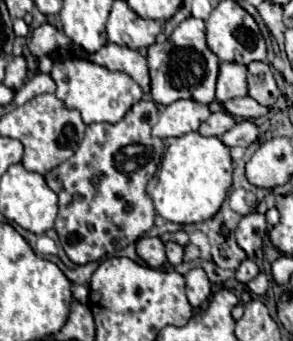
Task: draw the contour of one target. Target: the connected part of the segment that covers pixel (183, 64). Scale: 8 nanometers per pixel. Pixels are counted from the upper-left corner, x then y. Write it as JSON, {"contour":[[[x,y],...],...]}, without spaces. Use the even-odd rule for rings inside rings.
{"contour":[[[184,19],[166,43],[154,43],[152,47],[148,47],[148,65],[152,79],[150,95],[158,105],[166,107],[178,99],[194,99],[204,105],[210,105],[214,101],[220,59],[218,55],[212,55],[210,47],[206,45],[202,19]]]}

